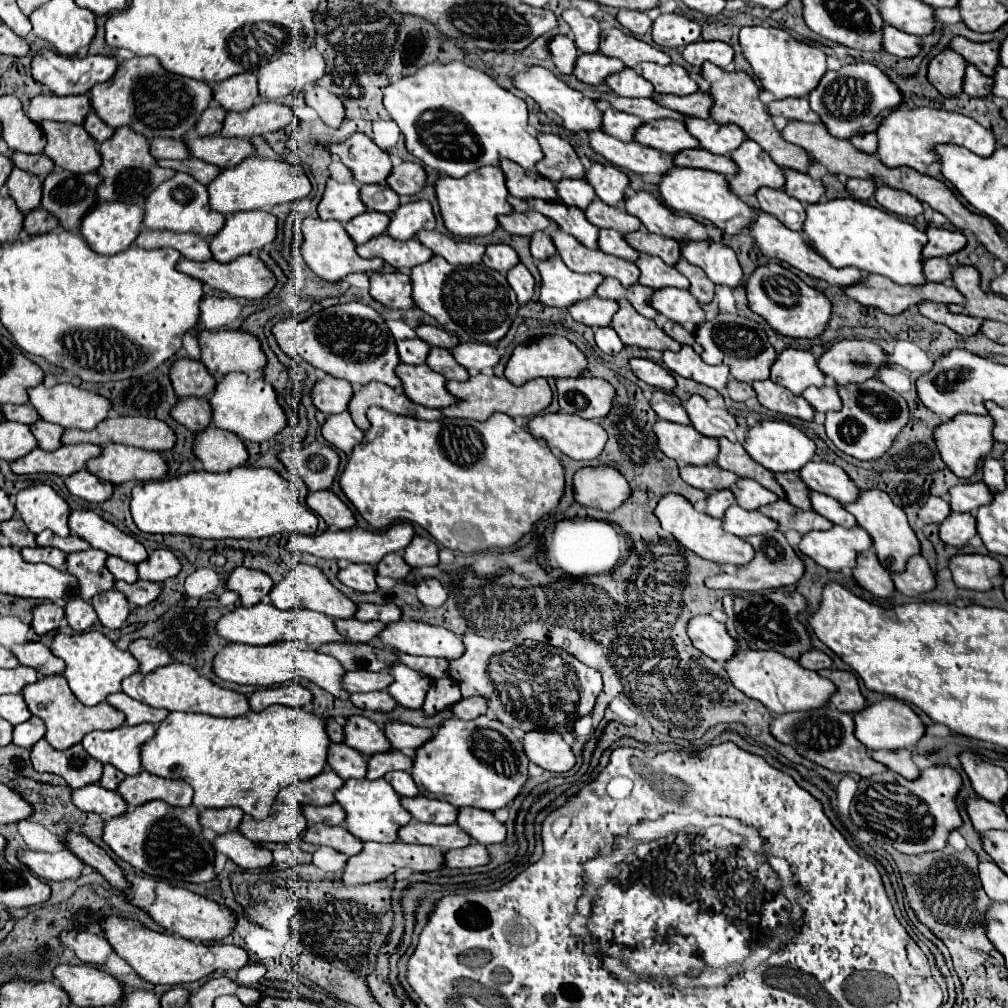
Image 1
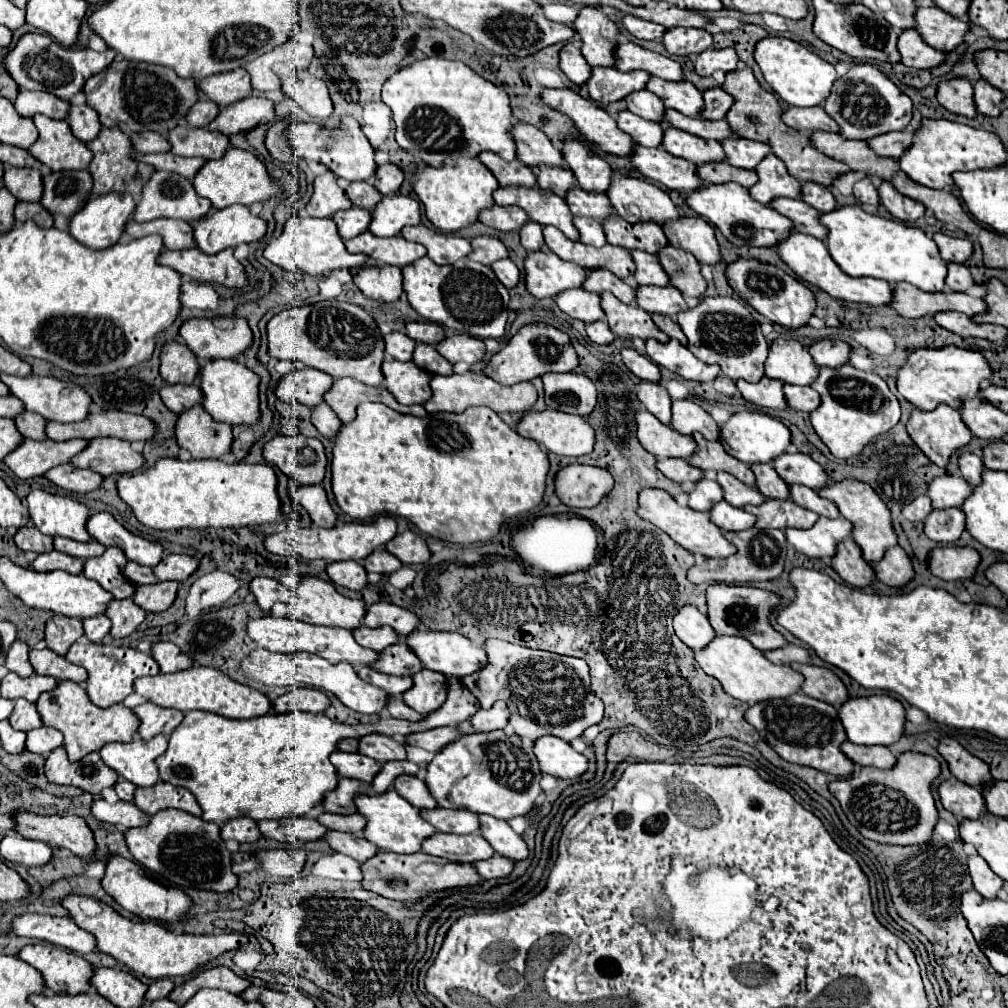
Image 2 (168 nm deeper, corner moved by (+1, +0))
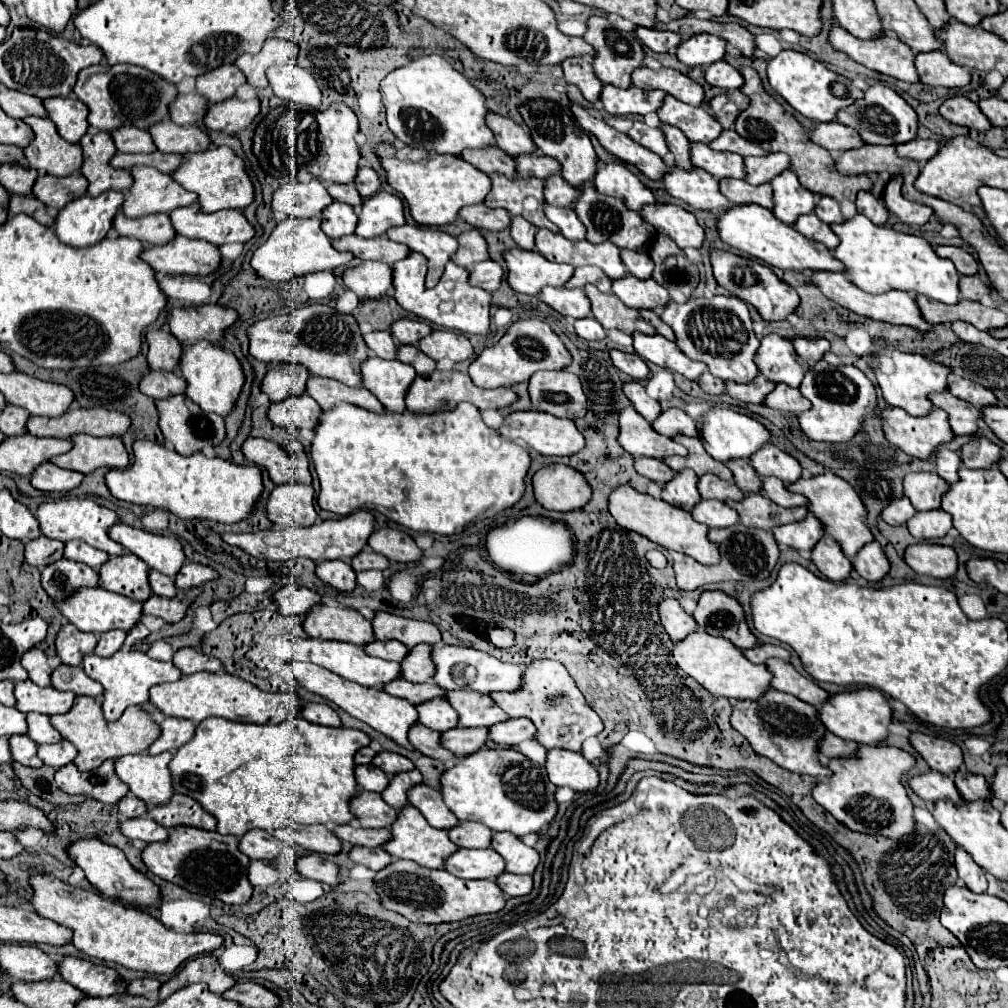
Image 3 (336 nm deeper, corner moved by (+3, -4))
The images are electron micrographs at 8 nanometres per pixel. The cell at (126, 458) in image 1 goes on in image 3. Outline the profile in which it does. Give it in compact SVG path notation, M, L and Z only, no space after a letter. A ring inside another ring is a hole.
M75 434L69 438L73 448L65 454L53 456L49 462L65 470L75 470L89 474L95 468L125 468L129 464L129 454L117 436L95 438L87 434Z

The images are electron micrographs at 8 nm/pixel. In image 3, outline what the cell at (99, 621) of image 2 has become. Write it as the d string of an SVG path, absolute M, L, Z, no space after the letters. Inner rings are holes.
M111 630L109 634L101 634L101 636L99 636L99 644L97 644L95 654L101 656L101 658L113 656L113 654L123 646L125 636L127 636L127 632L121 632L121 630Z

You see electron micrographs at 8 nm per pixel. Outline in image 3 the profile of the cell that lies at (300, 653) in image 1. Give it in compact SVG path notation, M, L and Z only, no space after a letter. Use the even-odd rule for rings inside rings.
M293 662L289 666L291 666L291 670L293 670L293 674L301 686L305 686L307 690L331 700L341 710L345 710L353 718L359 718L361 722L369 724L373 730L385 734L387 738L391 738L399 746L403 746L407 750L415 750L409 742L409 730L411 730L411 726L415 726L419 722L419 714L417 714L417 708L413 704L405 702L403 698L395 698L395 696L387 694L385 690L373 690L373 688L357 686L355 682L349 682L349 680L345 680L345 678L341 678L341 676L321 668L321 666L315 666L315 664Z

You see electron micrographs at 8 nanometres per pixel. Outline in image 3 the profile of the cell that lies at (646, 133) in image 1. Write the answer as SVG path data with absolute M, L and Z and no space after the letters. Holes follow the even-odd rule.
M693 144L693 166L717 178L745 178L745 162L739 154L721 154L709 146Z

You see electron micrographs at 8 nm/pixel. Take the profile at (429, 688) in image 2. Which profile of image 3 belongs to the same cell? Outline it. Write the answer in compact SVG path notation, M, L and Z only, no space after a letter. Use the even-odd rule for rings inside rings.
M445 698L423 702L421 706L417 706L417 712L419 712L419 722L431 730L445 732L459 726L459 714L453 710L449 702L445 702Z

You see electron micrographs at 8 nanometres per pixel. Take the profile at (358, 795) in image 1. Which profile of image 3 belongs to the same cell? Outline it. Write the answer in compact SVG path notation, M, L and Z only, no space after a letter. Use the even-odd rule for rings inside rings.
M405 806L405 810L401 810L397 822L391 826L393 830L393 842L387 842L385 848L389 854L393 854L393 858L405 858L405 860L413 860L425 868L433 868L433 870L443 870L445 868L445 860L457 852L457 844L453 844L449 840L449 834L445 830L437 830L433 826L429 826L429 822L425 820L425 816L413 808L413 806Z

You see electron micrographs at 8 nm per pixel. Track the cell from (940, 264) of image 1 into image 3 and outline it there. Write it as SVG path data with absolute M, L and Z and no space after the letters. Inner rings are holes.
M961 276L959 288L961 288L961 298L975 300L975 302L991 292L991 286L977 276Z

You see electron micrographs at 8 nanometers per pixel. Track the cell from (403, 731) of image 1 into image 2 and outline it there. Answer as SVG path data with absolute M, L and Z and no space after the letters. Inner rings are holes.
M433 728L433 730L425 730L425 732L415 732L415 734L409 734L405 736L405 742L407 744L413 744L413 746L421 746L429 752L435 752L435 750L441 750L447 742L453 742L455 738L459 738L459 732L455 728Z

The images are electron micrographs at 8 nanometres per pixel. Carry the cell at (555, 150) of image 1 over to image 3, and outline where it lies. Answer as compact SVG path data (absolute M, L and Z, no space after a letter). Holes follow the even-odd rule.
M487 112L485 116L485 124L489 126L489 130L493 132L495 136L495 144L507 152L509 156L517 156L521 152L529 152L529 150L535 150L533 146L533 140L529 138L529 132L519 126L517 122L505 118L505 116L499 116L495 112Z

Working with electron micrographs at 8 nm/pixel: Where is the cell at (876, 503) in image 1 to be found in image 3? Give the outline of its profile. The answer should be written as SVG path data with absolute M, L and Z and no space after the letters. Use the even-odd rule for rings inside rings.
M825 472L811 478L799 478L797 482L787 484L785 488L807 498L807 510L823 524L825 534L829 534L833 540L839 542L843 554L849 560L855 558L857 550L865 546L865 542L873 540L873 534L865 522L865 506L861 506L861 498L853 490L853 486L849 486L849 482L835 476L833 472Z

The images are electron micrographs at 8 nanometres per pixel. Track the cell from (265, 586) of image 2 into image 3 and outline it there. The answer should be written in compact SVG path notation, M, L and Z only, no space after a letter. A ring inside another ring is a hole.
M289 584L281 588L273 594L273 600L279 604L281 614L297 614L301 618L321 604L321 596L317 592L299 584Z

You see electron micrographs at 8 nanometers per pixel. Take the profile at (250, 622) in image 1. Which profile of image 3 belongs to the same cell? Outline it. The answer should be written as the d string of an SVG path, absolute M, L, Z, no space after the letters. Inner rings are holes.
M275 636L271 640L271 648L277 652L277 656L281 660L311 662L311 664L317 664L321 668L327 668L327 670L339 674L341 678L347 678L351 682L357 682L357 684L369 686L369 688L383 688L387 682L401 678L401 664L381 660L381 658L373 658L361 646L353 646L349 642L343 644L343 642L329 642L329 640L317 640L317 638L301 640L301 638L295 638L295 636Z

